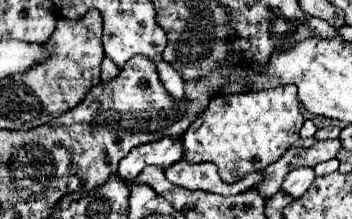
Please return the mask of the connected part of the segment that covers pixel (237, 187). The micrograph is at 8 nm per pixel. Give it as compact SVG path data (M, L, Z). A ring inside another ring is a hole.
M180 159L180 163L174 163L174 167L164 169L166 177L170 183L186 187L186 189L202 189L202 191L210 191L210 193L218 193L218 195L236 195L246 191L252 181L248 179L248 175L244 179L240 179L238 183L224 183L218 177L218 171L214 167L214 163L188 163L186 159Z

